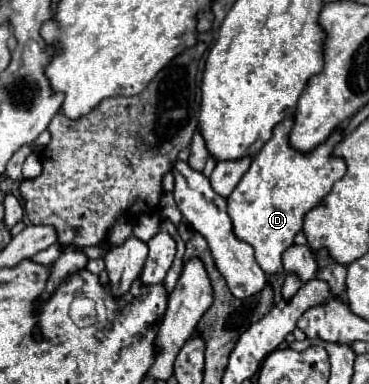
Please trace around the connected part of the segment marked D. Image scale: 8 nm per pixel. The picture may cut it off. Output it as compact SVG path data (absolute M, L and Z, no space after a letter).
M285 119L281 123L277 123L273 127L273 135L271 139L263 145L263 149L251 159L251 167L247 169L247 173L243 175L243 179L239 181L239 185L233 189L233 193L227 197L227 213L233 221L233 233L239 241L249 243L255 249L255 257L259 267L267 273L267 275L277 275L283 273L283 261L281 255L285 249L289 249L293 245L293 237L301 231L303 227L303 217L309 209L313 209L333 187L335 181L339 181L345 175L345 163L343 159L333 155L333 147L341 141L341 131L335 131L329 137L329 143L325 143L325 147L317 147L317 151L313 151L313 155L297 155L297 151L293 151L289 147L289 131L293 127L293 119Z

